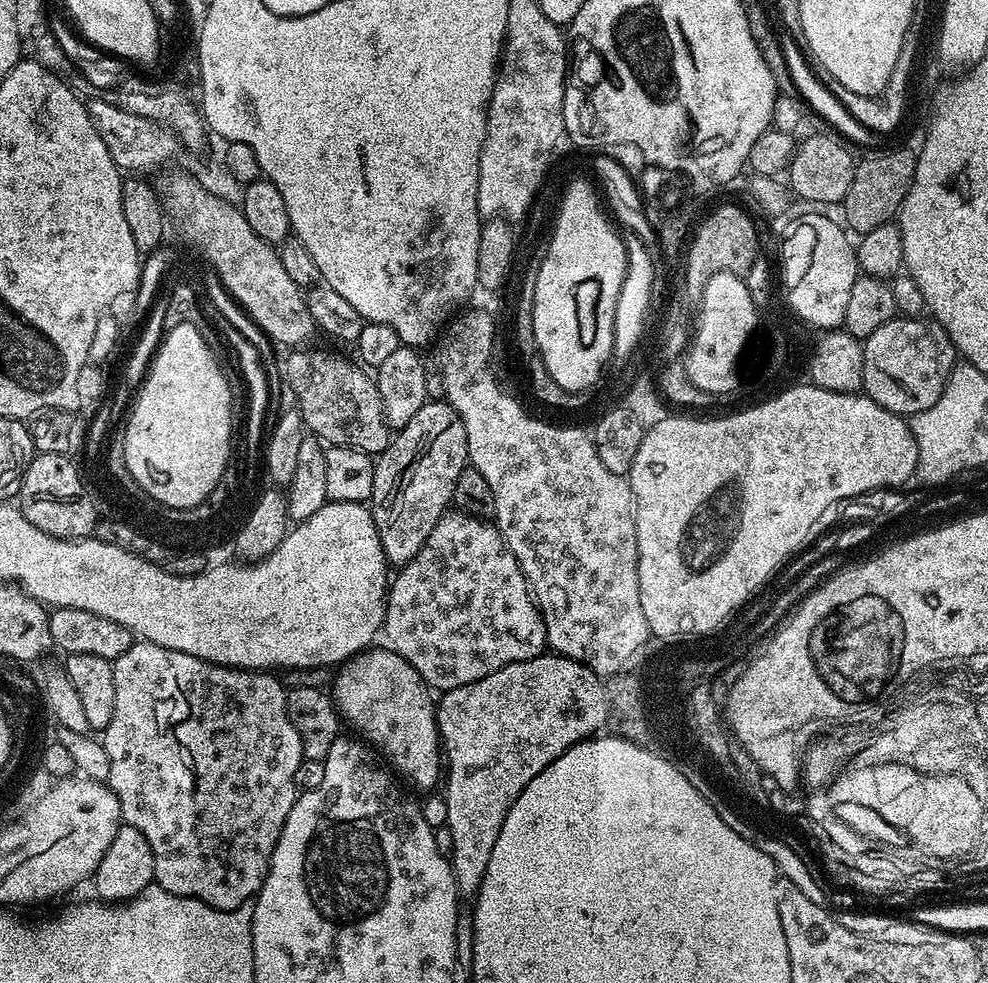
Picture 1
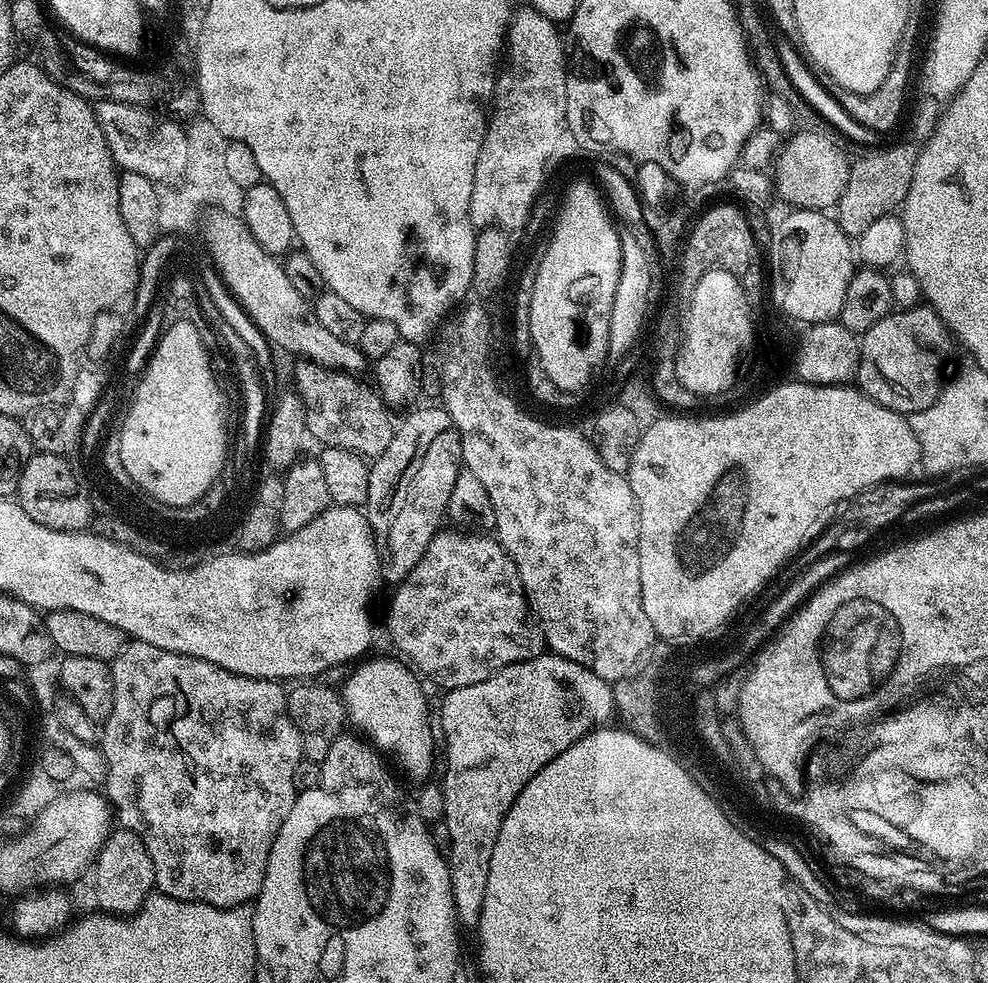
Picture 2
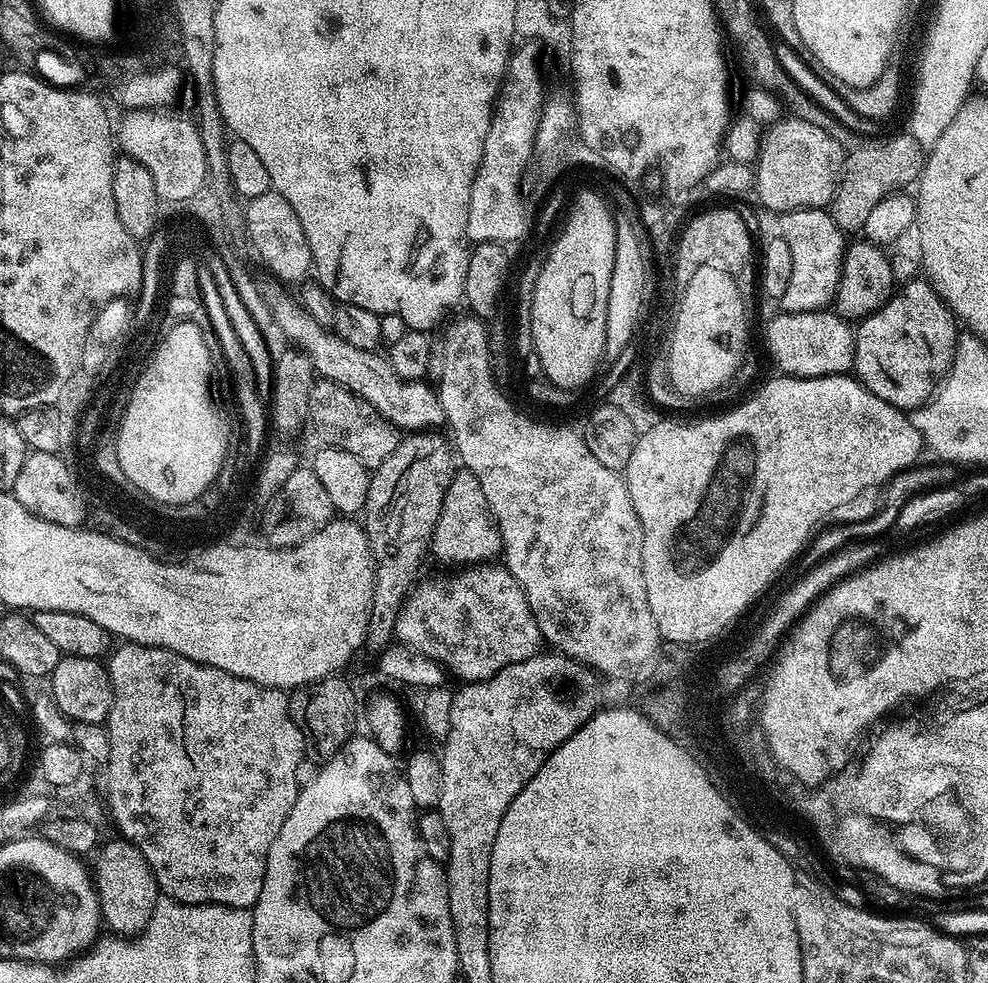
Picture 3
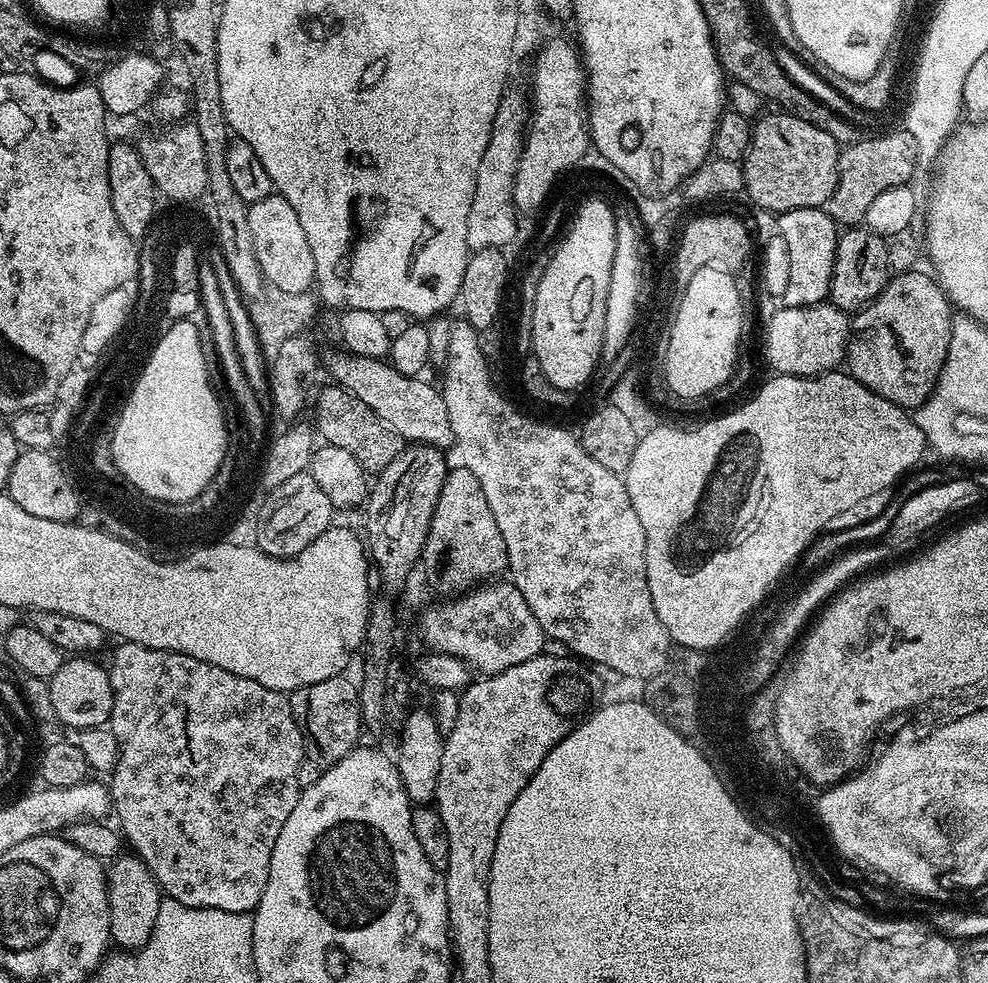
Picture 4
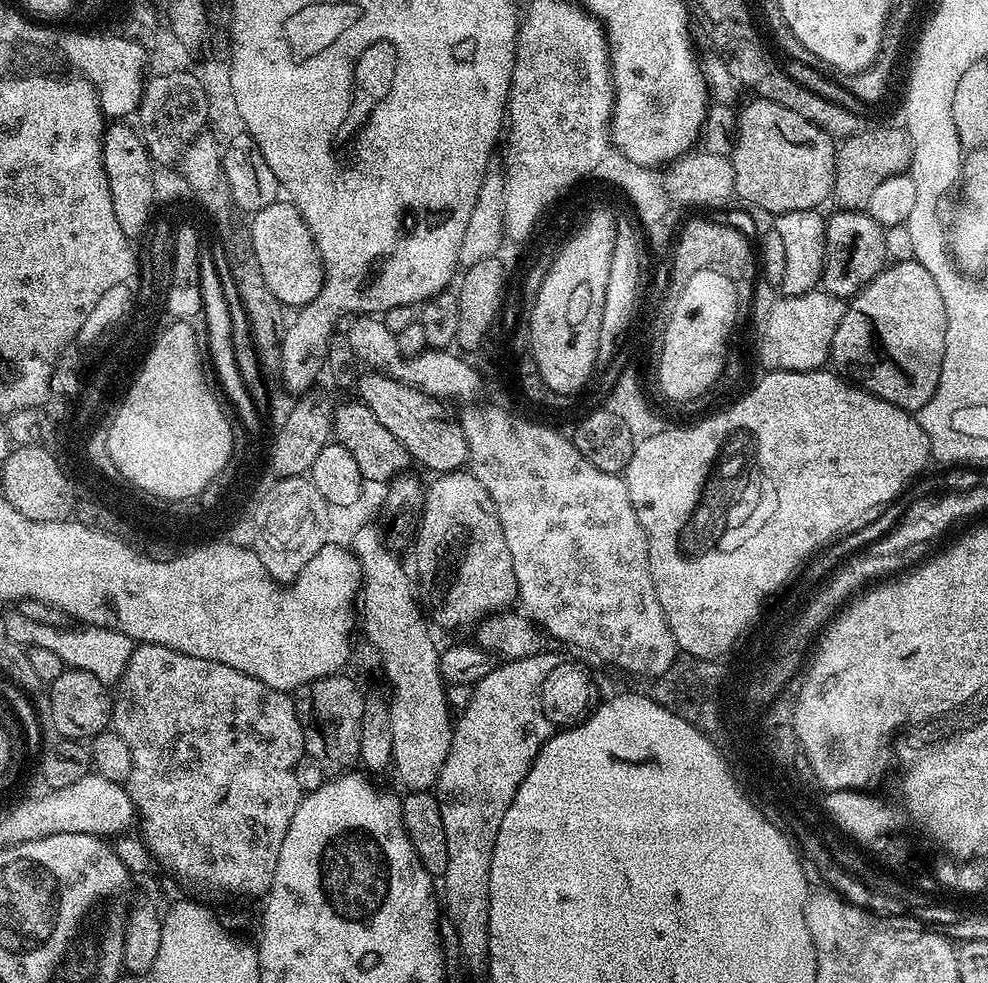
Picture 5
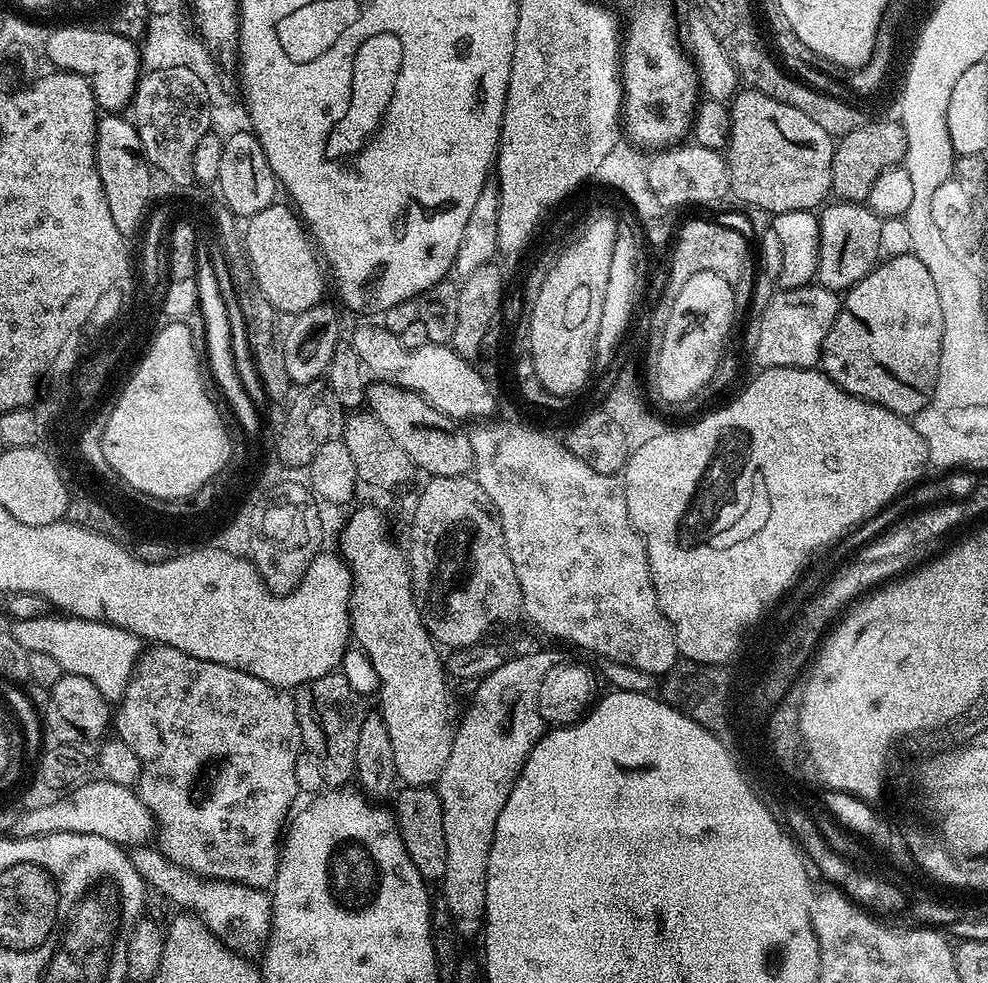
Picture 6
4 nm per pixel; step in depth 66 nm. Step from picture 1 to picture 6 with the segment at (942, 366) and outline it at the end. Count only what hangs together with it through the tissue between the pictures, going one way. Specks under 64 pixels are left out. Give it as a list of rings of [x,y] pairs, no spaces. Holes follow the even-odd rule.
[[[914,255],[894,256],[877,264],[862,282],[848,289],[840,312],[834,318],[834,326],[830,326],[830,334],[826,334],[820,364],[824,375],[850,395],[860,396],[871,404],[880,404],[899,416],[912,418],[932,400],[943,333],[942,298],[938,298],[930,270],[926,270]]]

